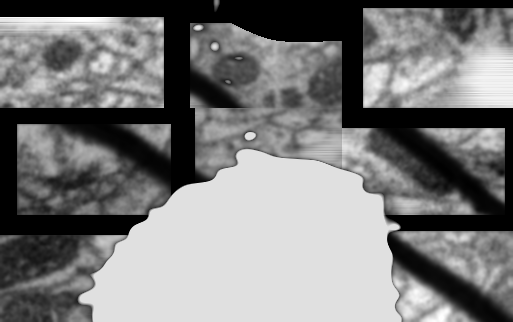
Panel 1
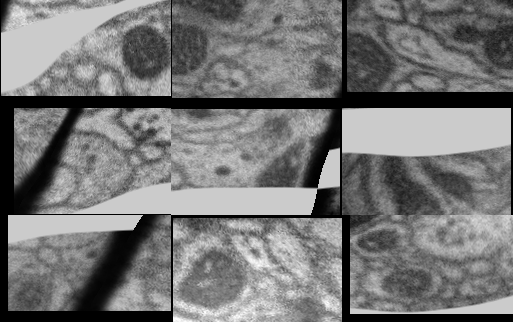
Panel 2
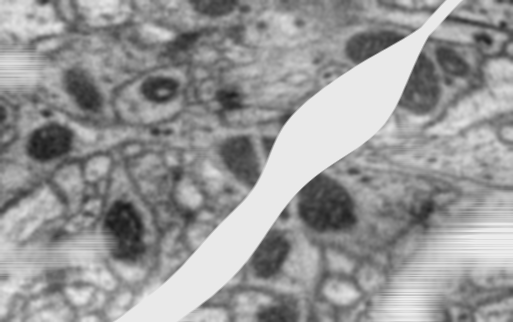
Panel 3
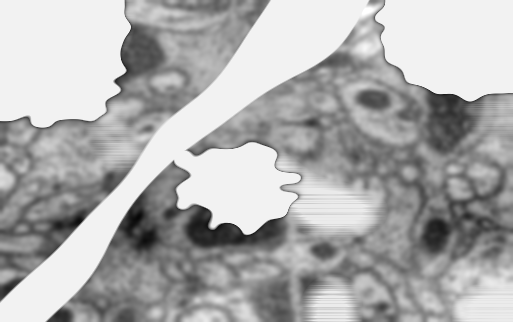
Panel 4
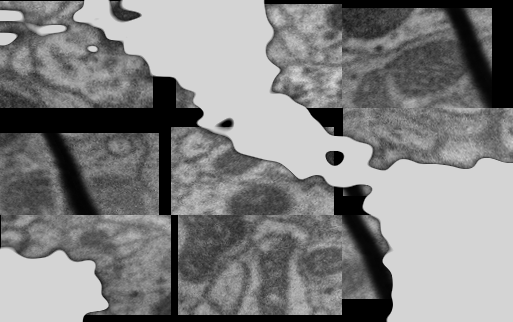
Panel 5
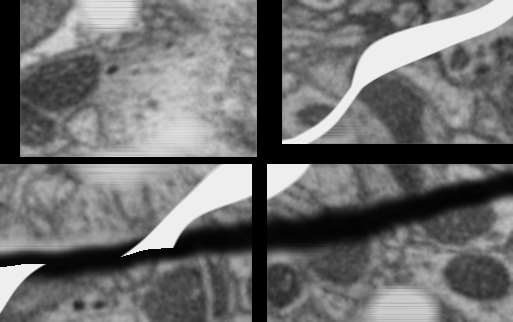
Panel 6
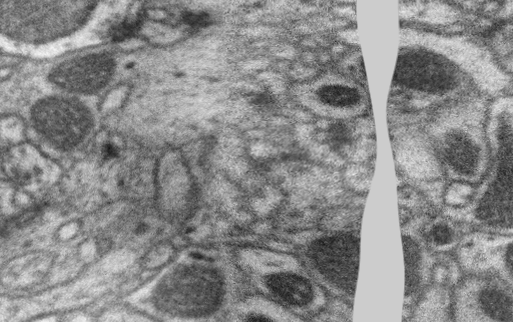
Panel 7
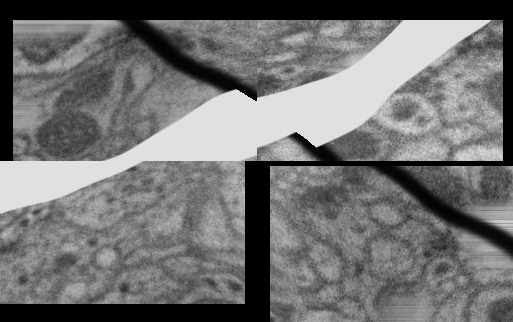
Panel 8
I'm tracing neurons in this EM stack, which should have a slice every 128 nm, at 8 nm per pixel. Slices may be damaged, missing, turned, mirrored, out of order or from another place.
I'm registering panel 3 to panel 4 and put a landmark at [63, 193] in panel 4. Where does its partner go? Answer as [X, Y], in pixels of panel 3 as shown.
[488, 184]

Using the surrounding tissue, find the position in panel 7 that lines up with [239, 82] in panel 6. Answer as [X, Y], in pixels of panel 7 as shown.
[268, 64]

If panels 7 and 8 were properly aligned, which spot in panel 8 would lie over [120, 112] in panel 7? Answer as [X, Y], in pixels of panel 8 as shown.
[132, 118]

